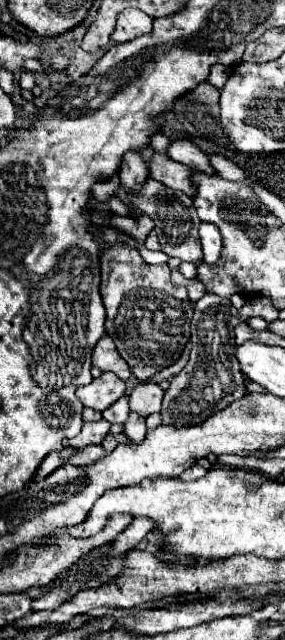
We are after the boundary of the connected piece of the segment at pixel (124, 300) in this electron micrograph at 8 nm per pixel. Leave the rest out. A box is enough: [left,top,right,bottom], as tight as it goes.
[100,247,192,383]

